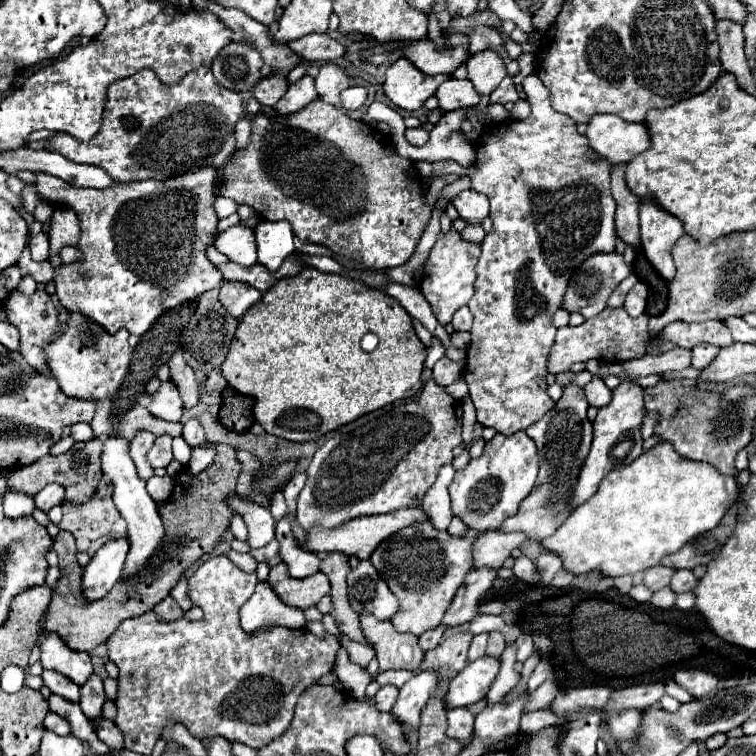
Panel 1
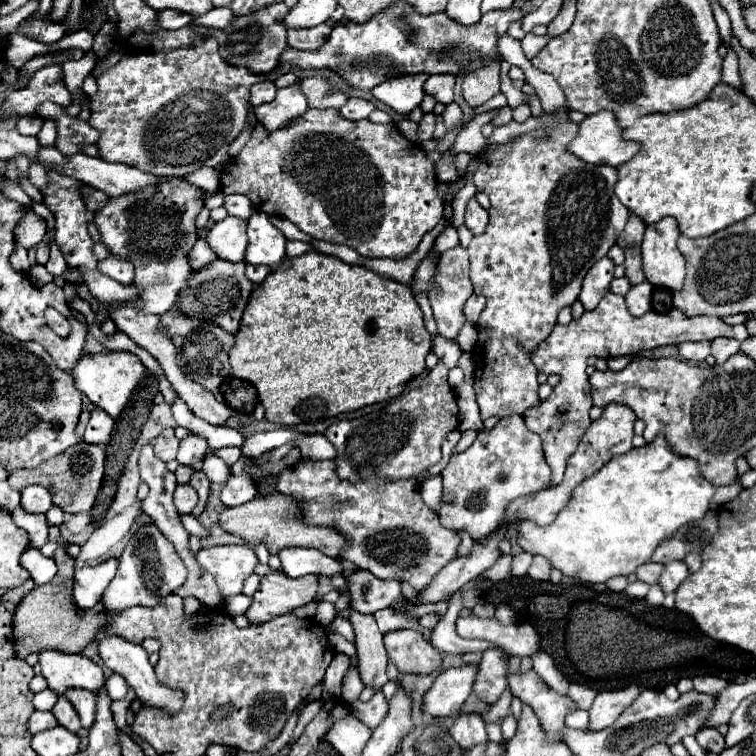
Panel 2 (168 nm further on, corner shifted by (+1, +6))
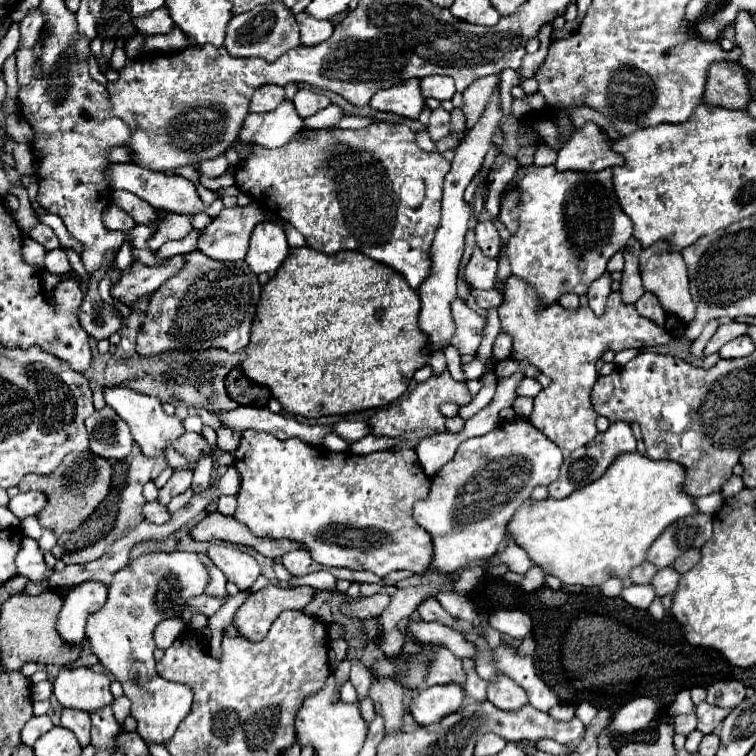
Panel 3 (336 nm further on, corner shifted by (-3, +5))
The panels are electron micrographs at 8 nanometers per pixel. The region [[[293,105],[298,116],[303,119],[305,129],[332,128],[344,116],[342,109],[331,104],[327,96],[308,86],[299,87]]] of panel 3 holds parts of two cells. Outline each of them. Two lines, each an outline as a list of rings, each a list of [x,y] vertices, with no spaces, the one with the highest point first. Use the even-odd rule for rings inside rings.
[[[308,86],[299,87],[293,98],[294,109],[302,119],[314,117],[314,114],[330,106],[330,103],[331,101],[327,96]]]
[[[330,103],[330,106],[314,114],[314,117],[303,119],[303,122],[305,129],[332,128],[341,121],[343,116],[342,109]]]

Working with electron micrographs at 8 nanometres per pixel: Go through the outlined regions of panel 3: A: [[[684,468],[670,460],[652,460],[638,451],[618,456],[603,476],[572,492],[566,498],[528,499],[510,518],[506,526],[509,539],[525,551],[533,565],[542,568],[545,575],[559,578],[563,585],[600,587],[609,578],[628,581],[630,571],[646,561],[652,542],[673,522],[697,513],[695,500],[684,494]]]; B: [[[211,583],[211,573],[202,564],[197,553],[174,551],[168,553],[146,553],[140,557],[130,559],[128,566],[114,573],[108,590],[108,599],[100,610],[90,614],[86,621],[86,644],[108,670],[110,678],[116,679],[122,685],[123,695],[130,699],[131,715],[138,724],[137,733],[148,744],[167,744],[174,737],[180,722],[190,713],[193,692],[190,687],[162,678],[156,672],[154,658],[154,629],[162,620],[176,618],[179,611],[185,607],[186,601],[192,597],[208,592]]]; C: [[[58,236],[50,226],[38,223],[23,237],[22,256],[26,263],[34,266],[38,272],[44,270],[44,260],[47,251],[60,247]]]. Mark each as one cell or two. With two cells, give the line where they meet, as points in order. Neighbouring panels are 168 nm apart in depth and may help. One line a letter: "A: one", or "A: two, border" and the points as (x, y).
A: one
B: one
C: two, border (26, 233), (29, 237), (37, 240), (46, 251)

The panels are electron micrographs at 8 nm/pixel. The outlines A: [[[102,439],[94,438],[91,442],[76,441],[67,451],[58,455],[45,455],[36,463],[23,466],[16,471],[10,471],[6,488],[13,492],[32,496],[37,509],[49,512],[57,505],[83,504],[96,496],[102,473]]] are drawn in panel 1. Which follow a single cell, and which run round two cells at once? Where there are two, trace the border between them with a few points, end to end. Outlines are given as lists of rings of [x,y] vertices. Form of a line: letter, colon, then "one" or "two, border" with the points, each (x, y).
A: two, border (31, 495), (50, 482), (58, 483), (64, 490), (64, 502)

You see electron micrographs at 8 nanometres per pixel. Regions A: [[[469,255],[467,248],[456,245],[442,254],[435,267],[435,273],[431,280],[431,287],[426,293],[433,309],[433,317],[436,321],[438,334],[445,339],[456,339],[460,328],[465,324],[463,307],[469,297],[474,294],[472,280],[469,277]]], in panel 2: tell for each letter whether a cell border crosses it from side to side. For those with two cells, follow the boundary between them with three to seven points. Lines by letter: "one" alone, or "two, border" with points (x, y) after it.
A: one

